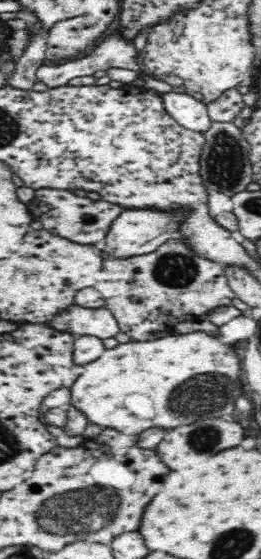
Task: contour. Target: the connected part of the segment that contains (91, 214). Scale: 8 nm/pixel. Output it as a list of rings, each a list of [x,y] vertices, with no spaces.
[[[37,189],[33,201],[29,201],[27,207],[29,207],[31,215],[35,215],[35,217],[43,223],[43,229],[47,229],[47,231],[51,232],[53,235],[85,245],[94,245],[97,241],[101,241],[101,239],[107,235],[107,231],[109,231],[109,227],[111,227],[111,221],[115,221],[124,210],[124,207],[121,205],[101,199],[91,200],[84,194],[64,189]]]

